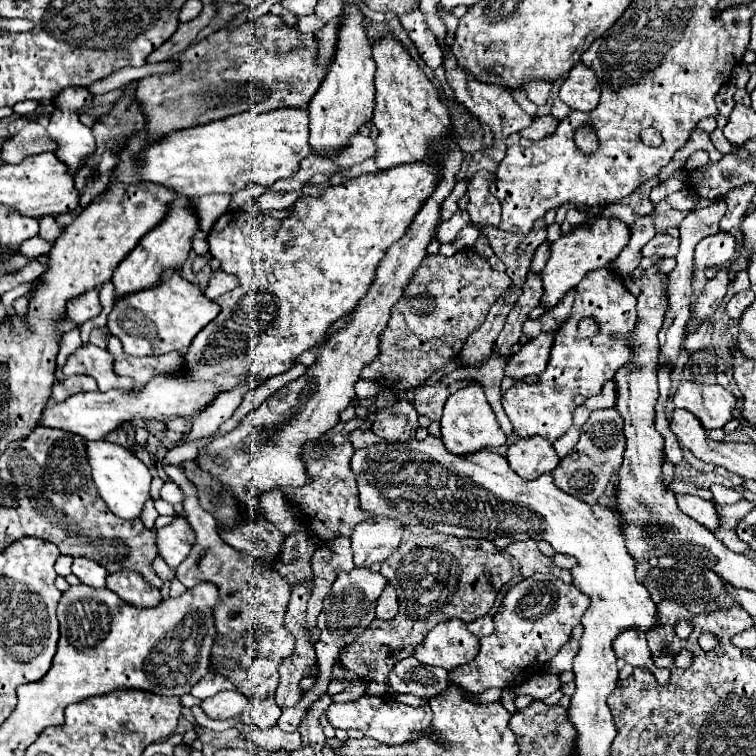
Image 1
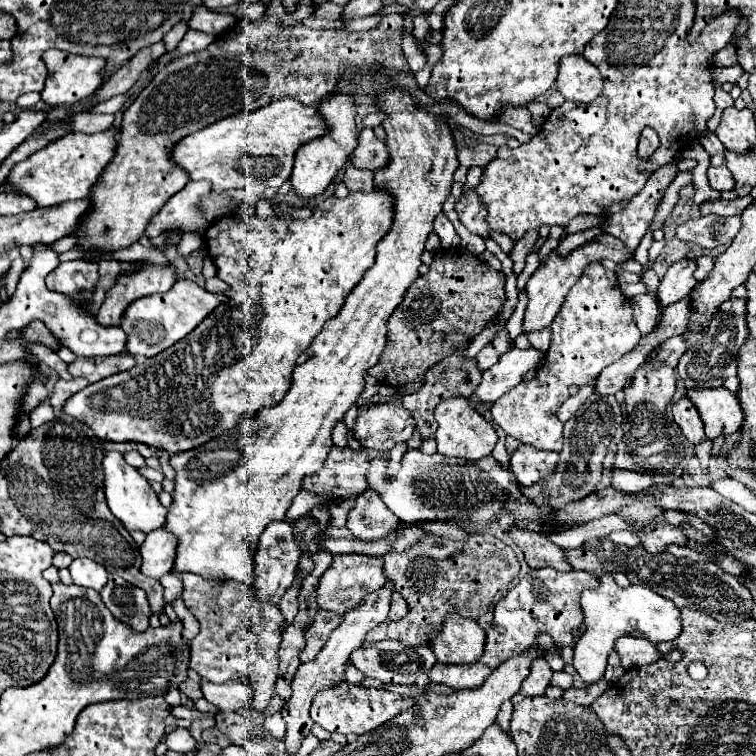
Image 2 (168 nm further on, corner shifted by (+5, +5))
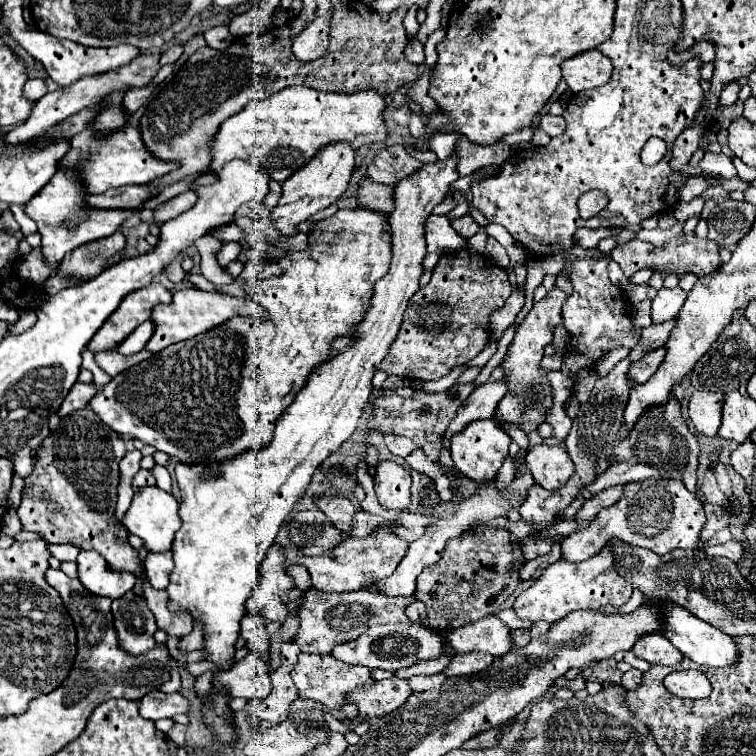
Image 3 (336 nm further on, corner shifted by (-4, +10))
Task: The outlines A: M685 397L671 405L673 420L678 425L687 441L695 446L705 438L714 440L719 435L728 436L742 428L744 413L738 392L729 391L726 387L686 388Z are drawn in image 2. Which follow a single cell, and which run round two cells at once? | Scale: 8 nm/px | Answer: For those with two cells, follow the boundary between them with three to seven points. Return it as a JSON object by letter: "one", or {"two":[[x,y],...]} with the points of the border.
{"A":{"two":[[684,398],[687,398],[695,406],[704,427],[705,437]]}}

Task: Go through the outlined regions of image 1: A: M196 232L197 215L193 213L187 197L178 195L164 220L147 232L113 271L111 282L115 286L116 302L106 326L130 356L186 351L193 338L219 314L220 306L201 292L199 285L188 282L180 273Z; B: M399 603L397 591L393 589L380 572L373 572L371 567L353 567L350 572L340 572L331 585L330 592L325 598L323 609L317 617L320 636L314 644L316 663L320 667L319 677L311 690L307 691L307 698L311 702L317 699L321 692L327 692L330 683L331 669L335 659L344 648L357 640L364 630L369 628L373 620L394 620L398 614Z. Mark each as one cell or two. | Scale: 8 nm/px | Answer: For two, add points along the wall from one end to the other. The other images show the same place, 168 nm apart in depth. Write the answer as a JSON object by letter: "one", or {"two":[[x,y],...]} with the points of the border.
{"A":{"two":[[179,270],[165,269],[158,284],[115,300]]},"B":{"two":[[387,584],[376,599],[374,607],[376,618]]}}

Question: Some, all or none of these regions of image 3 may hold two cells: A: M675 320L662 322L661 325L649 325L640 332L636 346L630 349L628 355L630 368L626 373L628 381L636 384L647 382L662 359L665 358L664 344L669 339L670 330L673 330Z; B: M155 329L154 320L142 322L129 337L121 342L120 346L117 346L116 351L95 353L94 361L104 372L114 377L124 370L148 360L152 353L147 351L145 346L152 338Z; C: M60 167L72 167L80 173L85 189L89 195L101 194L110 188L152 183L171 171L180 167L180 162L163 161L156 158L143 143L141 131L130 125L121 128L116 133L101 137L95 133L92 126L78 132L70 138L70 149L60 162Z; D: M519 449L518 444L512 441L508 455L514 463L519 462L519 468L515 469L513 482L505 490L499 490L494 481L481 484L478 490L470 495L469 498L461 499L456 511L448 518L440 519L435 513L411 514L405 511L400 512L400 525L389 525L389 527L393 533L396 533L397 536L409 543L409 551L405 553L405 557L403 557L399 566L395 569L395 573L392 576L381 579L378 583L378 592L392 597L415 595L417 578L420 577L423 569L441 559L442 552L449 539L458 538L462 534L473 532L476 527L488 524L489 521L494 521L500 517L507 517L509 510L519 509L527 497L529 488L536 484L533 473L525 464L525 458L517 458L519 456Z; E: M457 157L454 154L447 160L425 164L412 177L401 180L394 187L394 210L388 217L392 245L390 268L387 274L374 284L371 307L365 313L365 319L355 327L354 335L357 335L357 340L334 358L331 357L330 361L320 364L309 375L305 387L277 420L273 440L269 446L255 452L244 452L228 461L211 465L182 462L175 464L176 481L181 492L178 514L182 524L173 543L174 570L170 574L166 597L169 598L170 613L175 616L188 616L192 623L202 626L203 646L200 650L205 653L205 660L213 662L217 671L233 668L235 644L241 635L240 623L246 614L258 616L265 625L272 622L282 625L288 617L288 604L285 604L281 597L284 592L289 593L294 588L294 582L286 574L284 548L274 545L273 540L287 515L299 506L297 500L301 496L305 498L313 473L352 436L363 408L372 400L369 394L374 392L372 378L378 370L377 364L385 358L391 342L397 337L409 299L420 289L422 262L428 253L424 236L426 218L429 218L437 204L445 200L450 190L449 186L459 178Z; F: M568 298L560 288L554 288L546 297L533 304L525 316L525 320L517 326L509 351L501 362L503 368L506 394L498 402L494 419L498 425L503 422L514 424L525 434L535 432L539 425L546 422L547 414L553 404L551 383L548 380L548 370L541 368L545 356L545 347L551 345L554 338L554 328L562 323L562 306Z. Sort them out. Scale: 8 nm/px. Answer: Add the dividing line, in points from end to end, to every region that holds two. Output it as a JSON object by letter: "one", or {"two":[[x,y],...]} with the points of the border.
{"A":{"two":[[663,347],[651,349],[630,363]]},"B":{"two":[[144,349],[131,354],[116,352]]},"C":"one","D":{"two":[[439,518],[431,522],[417,539],[409,543]]},"E":{"two":[[273,545],[268,549],[261,563],[258,583],[246,599],[246,613]]},"F":"one"}

